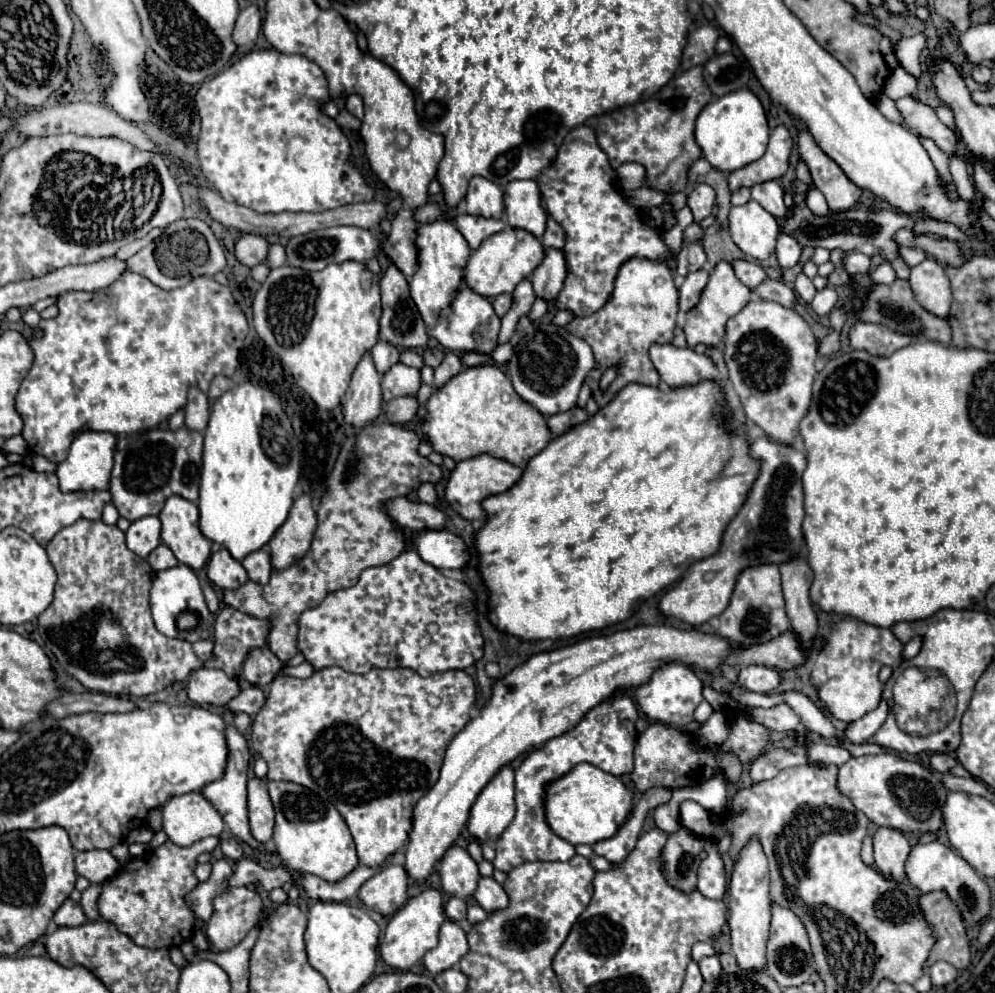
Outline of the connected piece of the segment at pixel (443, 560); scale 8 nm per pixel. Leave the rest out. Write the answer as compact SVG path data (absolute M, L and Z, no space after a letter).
M423 529L413 537L423 561L439 569L461 569L469 559L463 539L447 529Z

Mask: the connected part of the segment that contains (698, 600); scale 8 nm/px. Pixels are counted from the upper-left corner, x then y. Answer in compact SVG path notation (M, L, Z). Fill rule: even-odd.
M763 435L751 443L749 455L759 461L761 467L741 511L727 525L719 551L711 557L695 561L685 577L663 595L659 611L665 617L697 627L723 613L729 605L733 585L745 567L761 563L779 565L795 555L805 555L805 539L801 531L805 517L801 487L801 475L807 467L805 453L795 445L779 445L779 441L771 441L771 437Z

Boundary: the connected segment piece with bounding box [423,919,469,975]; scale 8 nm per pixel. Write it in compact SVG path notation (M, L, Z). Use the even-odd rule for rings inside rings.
M445 919L439 931L439 945L437 949L431 949L423 957L423 965L431 975L437 975L445 969L451 969L469 953L465 931L455 923Z

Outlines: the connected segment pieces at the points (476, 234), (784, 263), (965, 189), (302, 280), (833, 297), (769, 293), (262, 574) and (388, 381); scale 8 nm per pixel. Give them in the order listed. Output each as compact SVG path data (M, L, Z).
M459 215L455 219L457 229L461 231L461 235L467 239L471 249L479 249L479 245L491 237L491 233L499 233L503 231L503 221L501 219L485 219L485 217L473 217L473 215Z
M781 233L777 237L777 247L775 247L775 253L777 253L777 261L783 269L789 269L793 265L797 265L799 257L801 257L801 245L799 241L795 241L795 237L787 235L787 233Z
M955 155L955 157L951 157L951 161L949 161L949 171L951 171L953 183L955 183L955 187L959 189L959 193L961 193L963 197L975 201L975 187L973 187L973 181L971 181L969 173L967 173L967 165L963 163L963 159L961 159L961 161L959 161L959 159L961 159L961 157Z
M345 261L341 265L327 265L323 271L295 269L283 265L271 269L253 301L253 325L263 343L279 355L289 369L295 383L317 403L319 409L335 409L345 395L355 365L363 353L371 351L379 341L379 275L371 273L365 263Z
M827 285L825 289L817 291L815 299L811 301L811 309L813 309L819 317L823 317L823 315L829 315L829 313L831 313L835 301L837 301L837 293L835 293L835 289L833 289L831 285Z
M767 279L765 283L761 283L755 293L765 299L765 301L775 301L787 309L795 309L795 303L797 303L797 297L793 293L793 289L783 283L783 281L773 281L773 279Z
M259 549L259 551L251 553L251 555L247 555L241 563L247 569L247 575L249 575L251 581L261 583L261 585L265 585L269 581L269 575L271 575L273 567L271 567L269 553L265 549Z
M403 363L393 365L381 381L383 387L383 401L391 401L395 397L409 397L409 395L417 395L421 381L419 381L419 369L407 367Z

